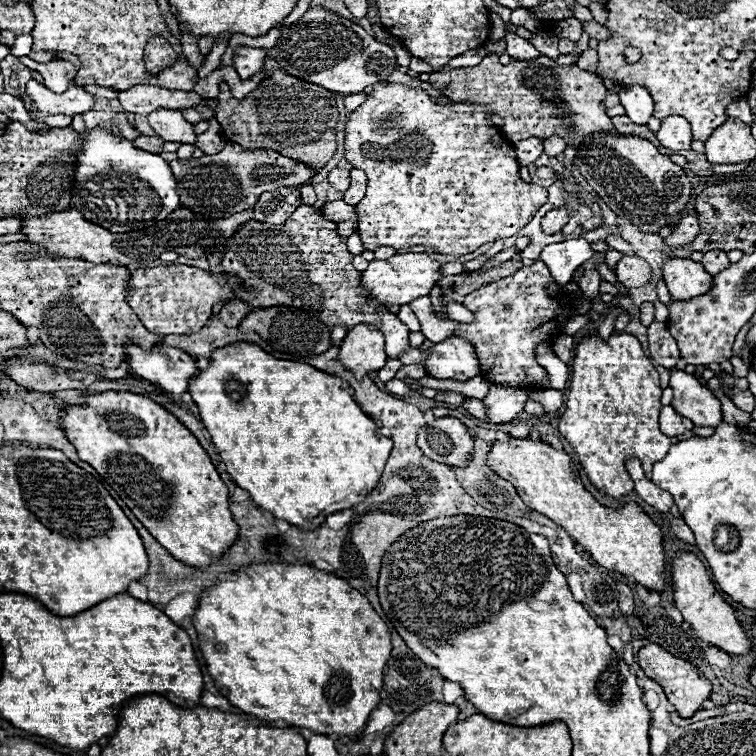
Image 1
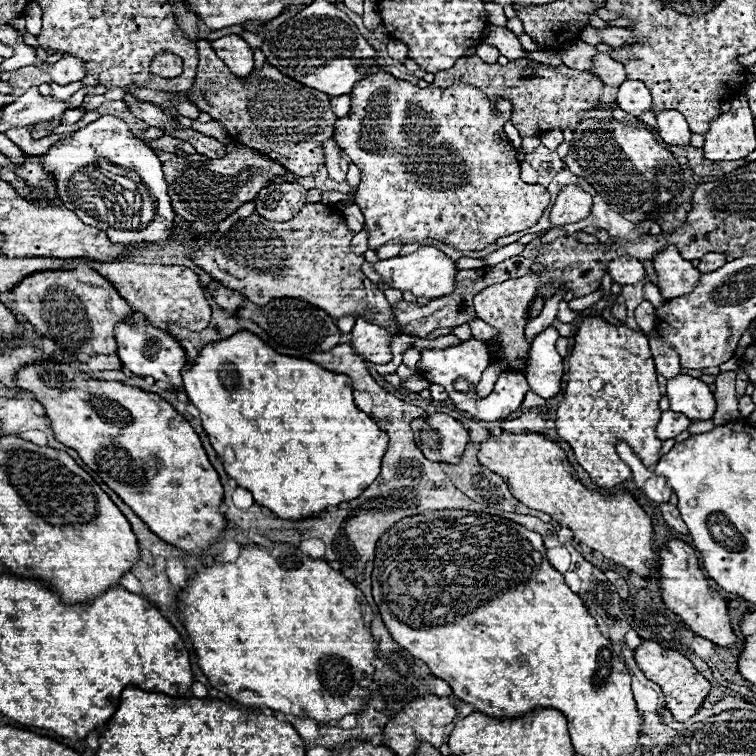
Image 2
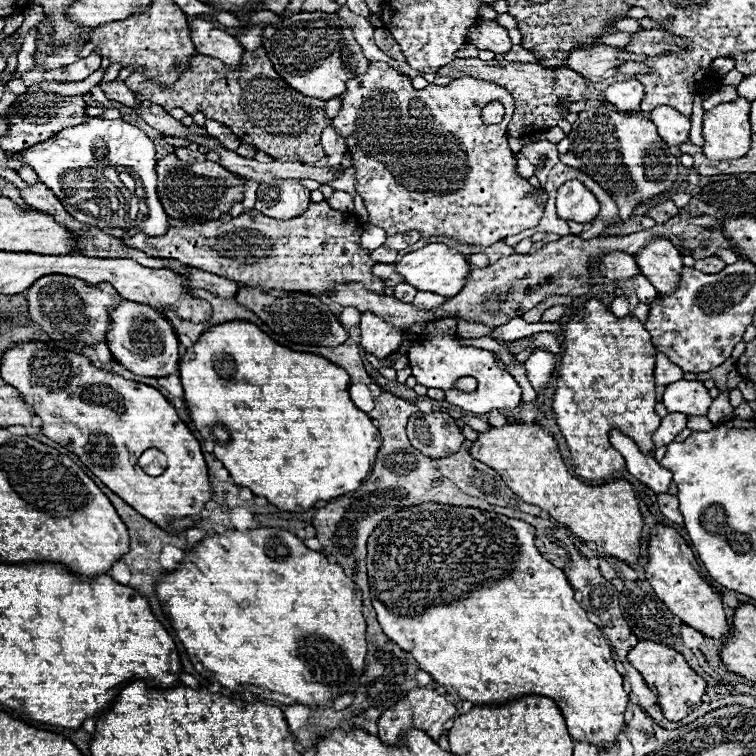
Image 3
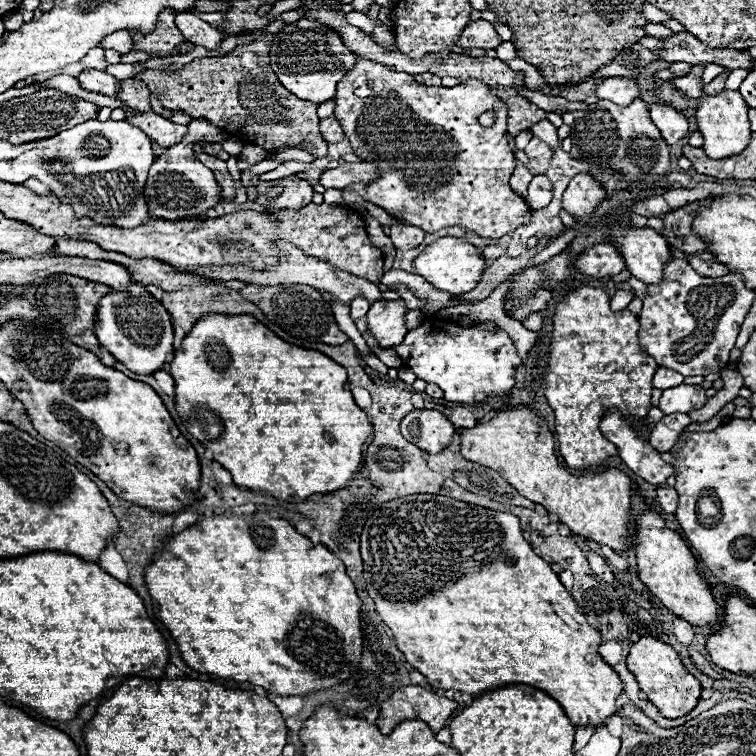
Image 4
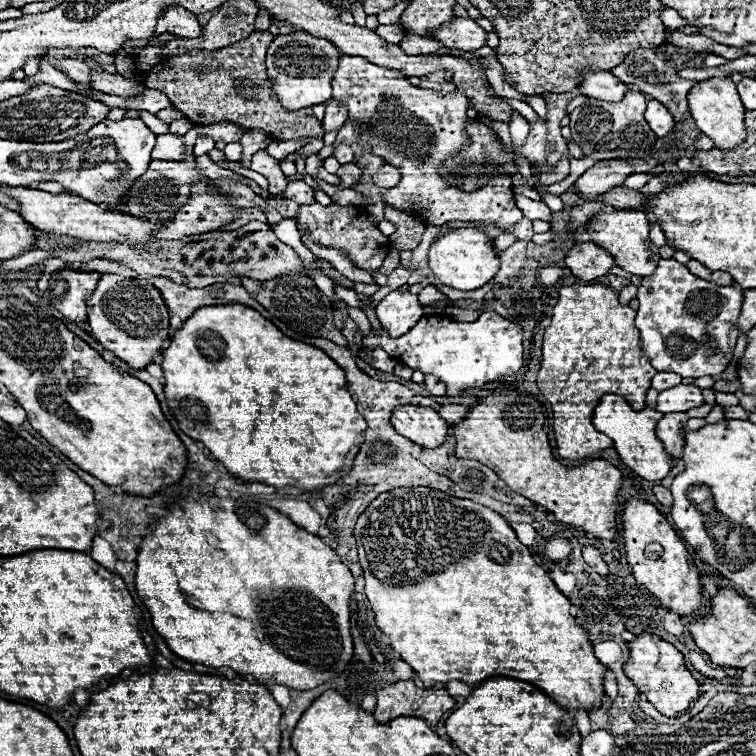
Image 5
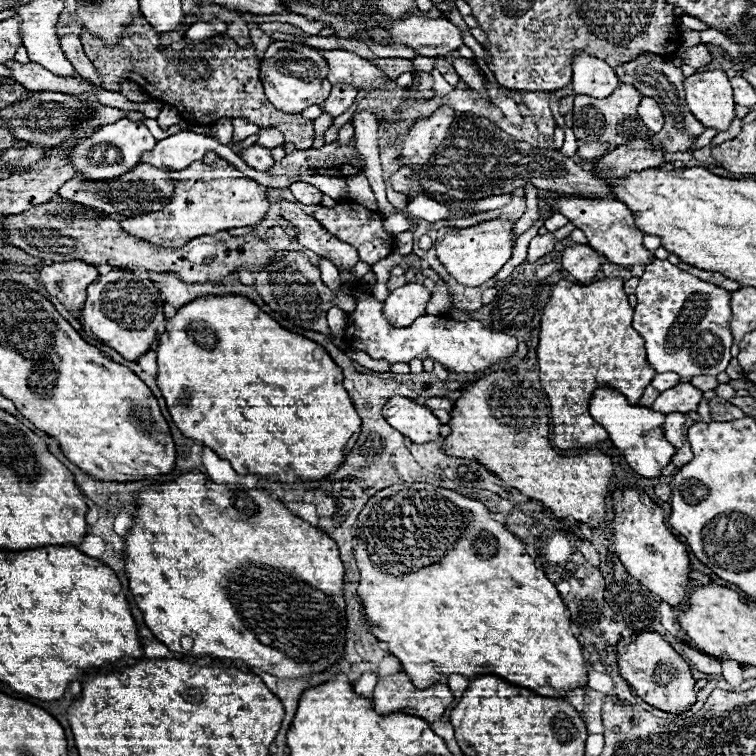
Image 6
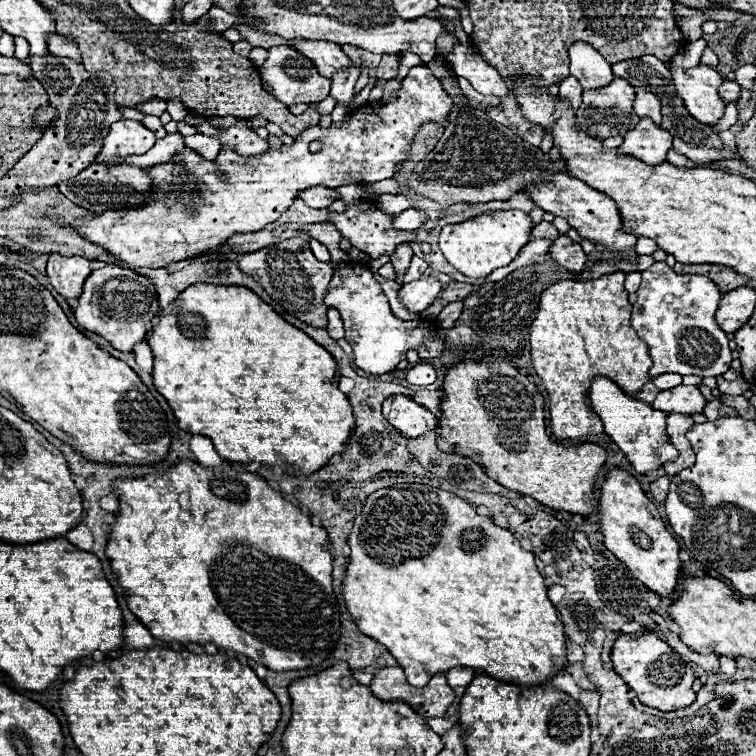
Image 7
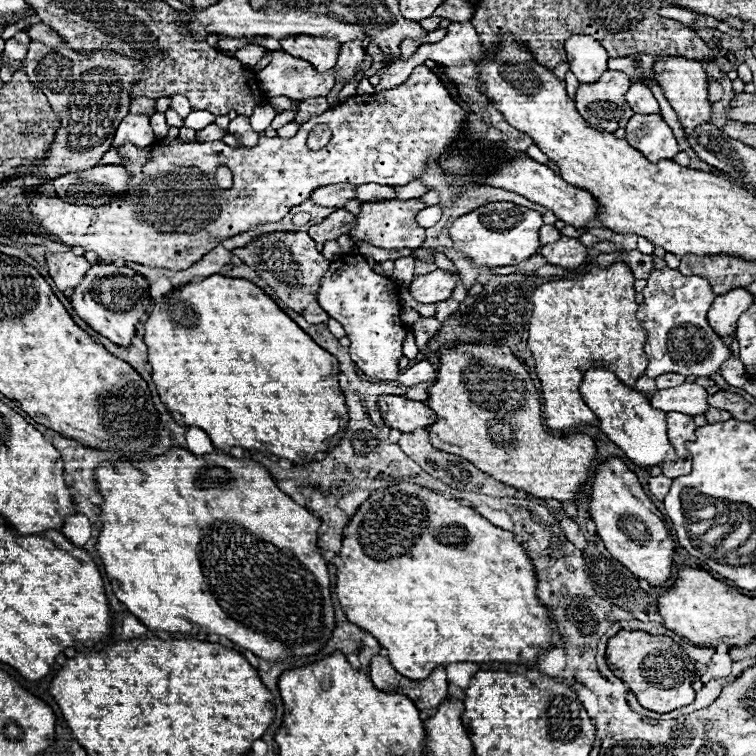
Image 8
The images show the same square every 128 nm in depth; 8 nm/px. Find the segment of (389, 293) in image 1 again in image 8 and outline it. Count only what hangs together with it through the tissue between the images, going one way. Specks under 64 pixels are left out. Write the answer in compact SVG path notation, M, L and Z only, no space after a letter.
M488 202L460 218L450 226L454 246L464 256L472 258L476 266L516 266L538 252L538 230L542 214L512 202Z

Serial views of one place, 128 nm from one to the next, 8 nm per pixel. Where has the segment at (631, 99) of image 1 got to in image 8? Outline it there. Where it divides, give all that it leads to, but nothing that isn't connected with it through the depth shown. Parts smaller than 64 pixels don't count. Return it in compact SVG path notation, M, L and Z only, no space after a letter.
M570 36L564 48L570 70L580 82L596 82L608 70L608 52L592 36Z

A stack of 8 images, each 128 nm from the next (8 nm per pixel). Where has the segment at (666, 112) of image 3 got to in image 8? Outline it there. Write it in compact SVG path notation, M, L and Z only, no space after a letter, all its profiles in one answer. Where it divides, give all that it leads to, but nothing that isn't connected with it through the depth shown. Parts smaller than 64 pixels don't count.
M632 84L630 90L626 92L626 102L630 104L630 108L638 114L658 114L660 106L654 98L654 94L650 92L650 88L646 88L644 84Z

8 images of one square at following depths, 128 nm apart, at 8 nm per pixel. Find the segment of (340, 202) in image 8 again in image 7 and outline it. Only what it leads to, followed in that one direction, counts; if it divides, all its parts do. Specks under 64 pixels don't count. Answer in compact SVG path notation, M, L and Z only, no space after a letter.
M314 186L312 190L302 190L300 200L304 200L312 208L328 208L334 200L340 200L340 194L336 190L328 190L326 186Z

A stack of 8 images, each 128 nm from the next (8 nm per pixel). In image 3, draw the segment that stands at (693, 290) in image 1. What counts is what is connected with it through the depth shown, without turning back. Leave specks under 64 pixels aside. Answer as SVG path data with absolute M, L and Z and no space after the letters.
M652 238L636 254L636 264L660 294L668 294L676 286L676 278L680 278L680 270L684 268L682 254L666 238Z

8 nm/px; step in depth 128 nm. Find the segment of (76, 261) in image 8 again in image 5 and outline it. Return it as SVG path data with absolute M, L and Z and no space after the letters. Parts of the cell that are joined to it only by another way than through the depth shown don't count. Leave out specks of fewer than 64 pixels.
M58 270L52 274L42 274L38 278L38 290L42 300L62 312L68 320L82 324L86 322L86 302L100 280L100 272L76 272Z

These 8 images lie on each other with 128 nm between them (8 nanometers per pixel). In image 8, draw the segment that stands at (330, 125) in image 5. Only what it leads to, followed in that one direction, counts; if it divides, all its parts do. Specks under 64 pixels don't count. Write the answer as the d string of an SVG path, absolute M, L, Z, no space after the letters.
M352 40L352 42L344 42L340 44L340 54L338 54L338 62L336 62L336 78L338 80L346 80L346 84L356 76L356 68L364 58L364 48L362 48L362 40Z

